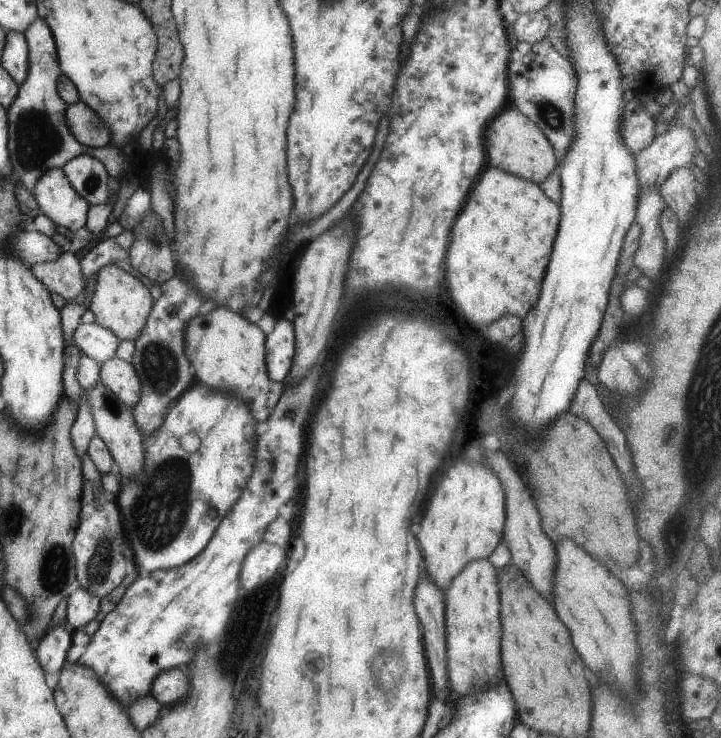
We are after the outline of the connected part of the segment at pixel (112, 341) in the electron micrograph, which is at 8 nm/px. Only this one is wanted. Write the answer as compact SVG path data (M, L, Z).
M80 322L73 332L72 339L85 356L93 358L99 365L113 357L118 344L117 338L109 329L95 322Z

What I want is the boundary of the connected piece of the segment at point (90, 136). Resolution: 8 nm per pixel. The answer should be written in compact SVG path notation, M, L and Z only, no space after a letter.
M83 102L66 105L65 120L73 138L83 146L99 148L109 145L109 130L97 114Z

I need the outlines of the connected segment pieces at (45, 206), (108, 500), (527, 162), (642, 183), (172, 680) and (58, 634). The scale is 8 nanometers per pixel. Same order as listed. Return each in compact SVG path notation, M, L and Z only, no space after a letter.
M49 168L41 178L37 178L32 197L39 212L56 226L63 226L74 233L86 223L89 204L77 196L60 168Z
M84 480L81 485L81 498L79 499L79 520L75 534L72 540L73 562L75 562L73 570L75 570L75 580L78 586L83 590L87 590L89 594L97 596L101 599L110 590L113 590L121 580L125 577L125 560L121 554L121 545L126 542L121 530L121 516L119 516L119 508L117 508L114 497L108 496L101 490L101 484L97 486L94 482Z
M509 105L509 110L503 110L485 126L487 132L487 160L491 166L505 170L505 172L540 184L549 172L557 169L557 158L551 144L541 129L533 124L526 116Z
M672 122L663 134L653 137L649 146L635 153L635 174L640 192L658 190L671 170L687 167L698 150L695 142L689 128Z
M167 670L151 682L150 694L163 708L183 702L189 694L189 680L181 670Z
M61 624L53 626L34 645L37 662L44 674L54 674L63 667L72 637L72 630L65 628L65 625Z

